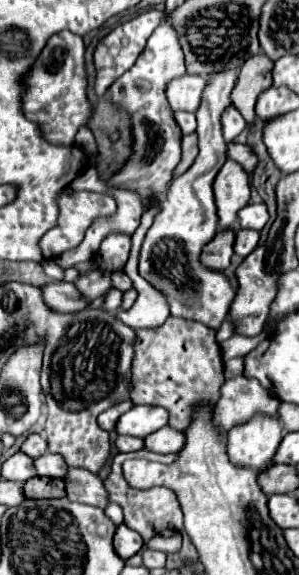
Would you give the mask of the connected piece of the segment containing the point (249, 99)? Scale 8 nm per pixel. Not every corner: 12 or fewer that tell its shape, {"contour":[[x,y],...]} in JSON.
{"contour":[[265,54],[249,58],[233,88],[237,106],[249,126],[255,102],[273,84],[273,62]]}

